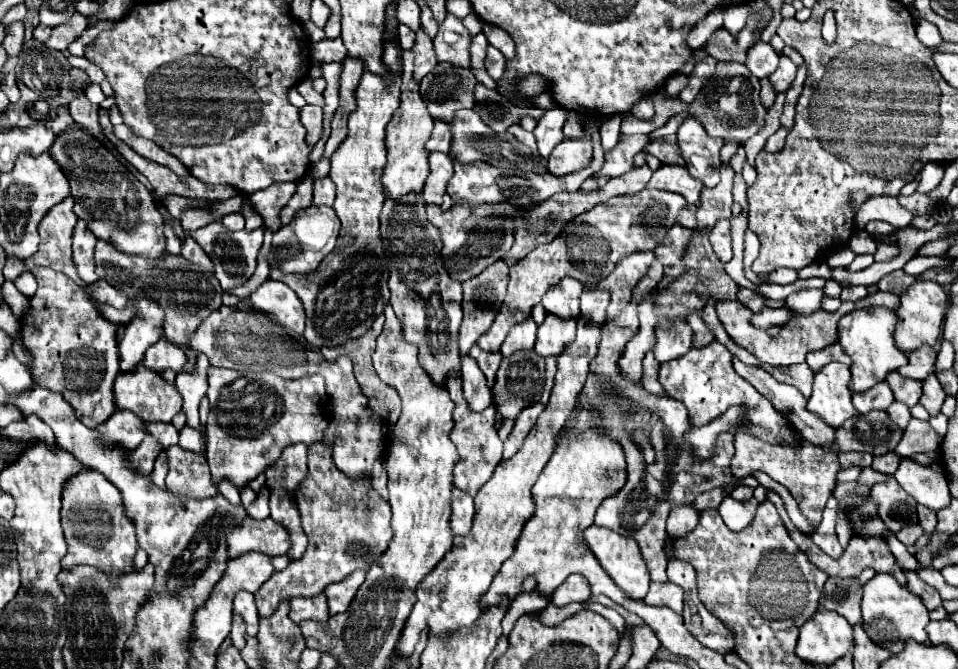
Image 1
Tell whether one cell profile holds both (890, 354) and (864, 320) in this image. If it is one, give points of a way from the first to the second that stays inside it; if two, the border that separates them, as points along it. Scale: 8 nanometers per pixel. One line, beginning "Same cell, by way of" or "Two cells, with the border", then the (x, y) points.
Same cell, by way of (873, 337)

